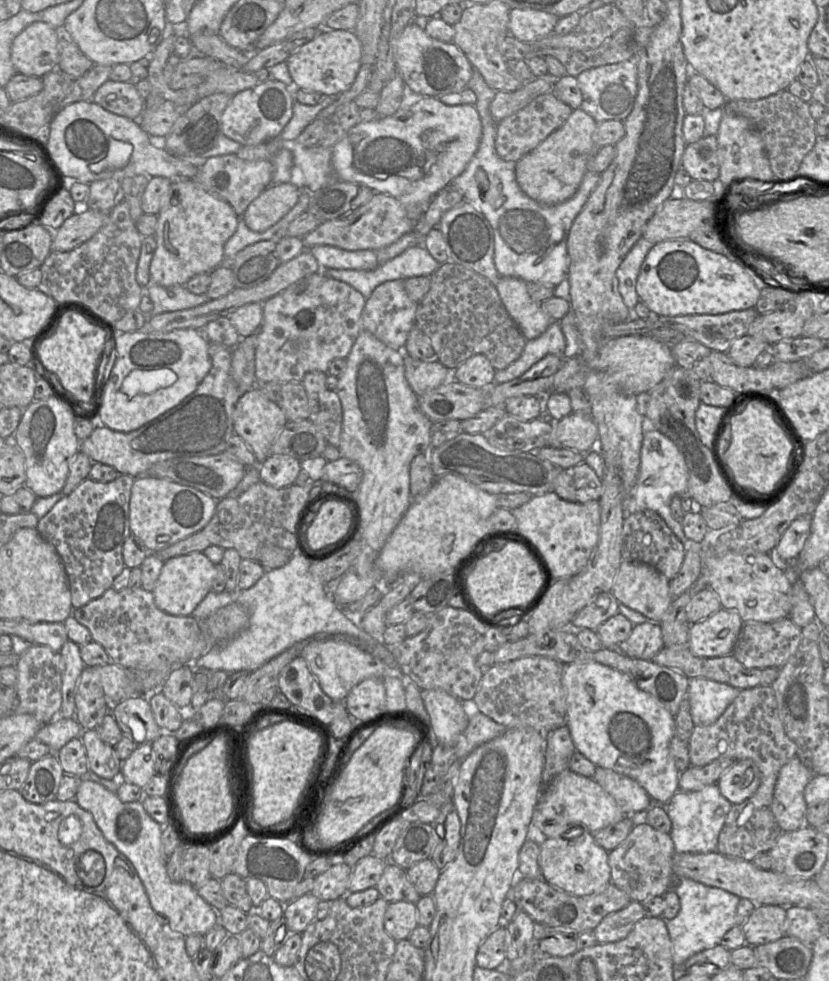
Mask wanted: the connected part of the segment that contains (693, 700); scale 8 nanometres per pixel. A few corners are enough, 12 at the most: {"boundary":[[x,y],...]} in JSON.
{"boundary":[[690,678],[694,726],[714,723],[739,692],[729,684]]}

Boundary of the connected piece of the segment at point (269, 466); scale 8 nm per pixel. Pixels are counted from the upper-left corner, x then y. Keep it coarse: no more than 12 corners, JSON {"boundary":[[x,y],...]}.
{"boundary":[[270,455],[258,465],[260,480],[274,488],[295,483],[300,461]]}

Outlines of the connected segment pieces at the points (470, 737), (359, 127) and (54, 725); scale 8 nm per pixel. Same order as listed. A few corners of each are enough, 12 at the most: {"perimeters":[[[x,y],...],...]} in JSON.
{"perimeters":[[[473,710],[454,745],[455,759],[464,759],[478,746],[507,728]],[[406,93],[332,147],[420,222],[477,152],[474,105]],[[57,716],[34,739],[56,754],[82,732],[75,718]]]}

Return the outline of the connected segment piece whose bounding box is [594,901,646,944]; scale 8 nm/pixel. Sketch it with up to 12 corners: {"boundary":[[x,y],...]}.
{"boundary":[[631,901],[594,929],[597,943],[624,939],[645,916]]}

